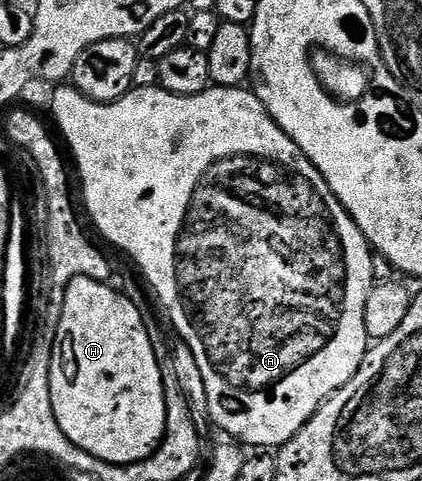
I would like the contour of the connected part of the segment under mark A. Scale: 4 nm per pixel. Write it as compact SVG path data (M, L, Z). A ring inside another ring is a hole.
M71 84L61 85L53 90L56 91L52 94L52 114L56 117L56 122L60 125L60 130L64 133L64 138L68 141L68 146L72 149L73 156L76 157L76 166L80 169L80 178L84 181L84 206L88 209L88 214L92 218L98 217L99 214L104 214L105 220L108 221L108 227L104 230L105 236L118 249L125 250L136 261L137 268L144 273L145 279L143 278L143 281L145 283L148 281L152 285L152 290L160 297L160 302L164 305L164 310L168 313L168 318L172 321L173 328L184 337L185 344L192 350L192 358L196 361L197 368L200 369L200 378L204 381L205 392L208 393L208 414L212 417L213 424L218 429L225 430L228 433L225 435L229 439L235 440L245 447L272 448L268 446L273 446L273 448L279 448L285 446L315 416L316 409L336 390L342 390L346 383L356 375L364 359L364 354L370 345L366 324L364 323L364 309L366 308L366 300L370 296L374 285L374 277L372 278L372 258L374 259L374 254L365 240L363 232L356 227L356 222L353 218L344 211L342 203L334 196L334 192L328 187L324 177L316 170L315 162L311 162L300 151L298 144L294 144L291 136L268 115L262 100L258 100L258 96L253 94L251 89L239 86L212 86L207 90L203 90L201 94L172 94L159 85L153 84L153 86L144 86L141 90L133 88L122 95L117 102L93 102L92 99L86 97L85 94L81 94Z

